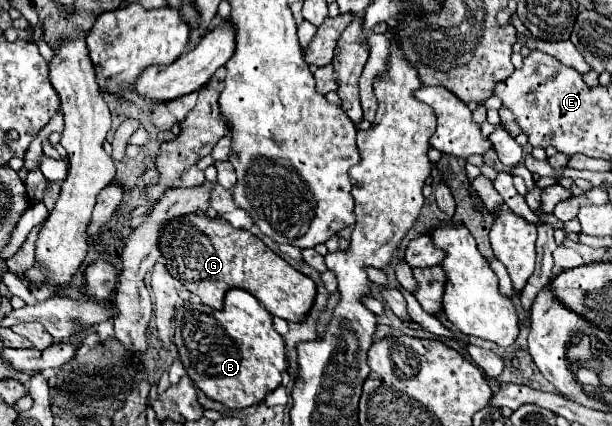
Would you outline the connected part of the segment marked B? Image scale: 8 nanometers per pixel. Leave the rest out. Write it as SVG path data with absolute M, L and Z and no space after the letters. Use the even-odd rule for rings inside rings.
M232 288L226 292L224 310L212 310L204 304L188 304L178 310L174 344L178 346L180 360L186 368L186 374L192 378L194 386L202 390L210 400L224 404L226 408L240 410L264 402L266 394L276 390L282 384L282 374L286 372L286 346L284 338L274 330L272 316L268 310L248 292Z

